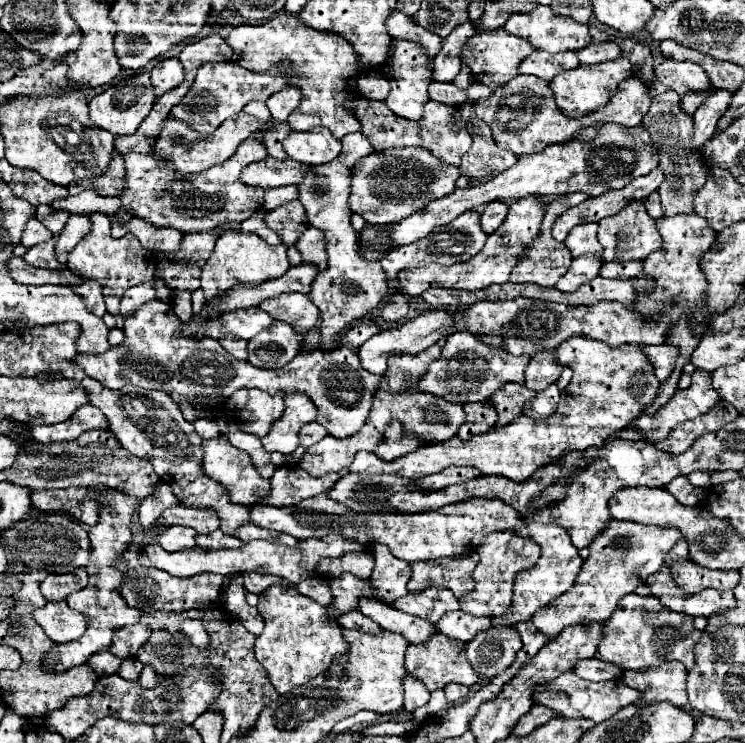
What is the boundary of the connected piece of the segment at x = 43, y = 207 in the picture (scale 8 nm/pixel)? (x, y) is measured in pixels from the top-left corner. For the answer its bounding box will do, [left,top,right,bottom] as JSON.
[36,204,72,236]

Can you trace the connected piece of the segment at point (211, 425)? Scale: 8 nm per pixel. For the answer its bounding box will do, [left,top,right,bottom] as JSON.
[194,416,220,440]

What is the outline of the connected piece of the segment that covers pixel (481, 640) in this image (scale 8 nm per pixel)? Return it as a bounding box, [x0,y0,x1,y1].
[466,626,522,680]

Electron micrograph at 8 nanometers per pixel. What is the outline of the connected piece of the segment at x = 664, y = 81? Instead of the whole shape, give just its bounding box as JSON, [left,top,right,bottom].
[650,58,710,96]

